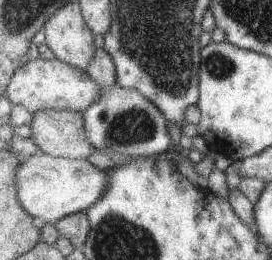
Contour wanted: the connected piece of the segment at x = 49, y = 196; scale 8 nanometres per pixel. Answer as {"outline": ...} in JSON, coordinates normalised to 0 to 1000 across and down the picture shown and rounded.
{"outline":[[[143,581],[77,631],[63,715],[74,715],[70,754],[92,808],[121,838],[158,838],[165,854],[202,862],[228,838],[335,800],[371,746],[386,746],[401,677],[320,612],[210,608]]]}

